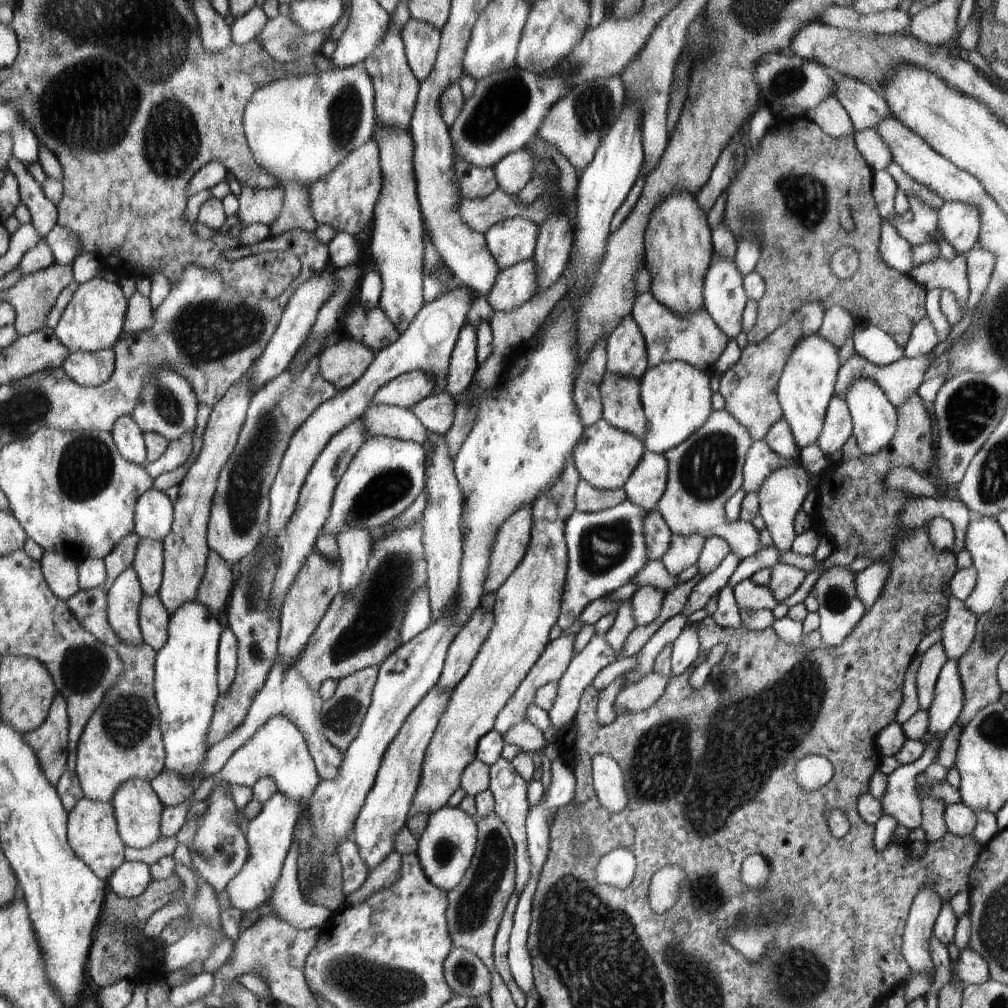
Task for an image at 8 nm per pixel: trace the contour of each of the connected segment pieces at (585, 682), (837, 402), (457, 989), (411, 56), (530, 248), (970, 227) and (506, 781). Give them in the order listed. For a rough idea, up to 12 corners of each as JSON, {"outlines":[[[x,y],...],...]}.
{"outlines":[[[616,613],[596,622],[597,638],[573,655],[547,712],[557,731],[576,716],[582,692],[618,660],[603,643]],[[833,396],[818,448],[832,456],[852,435],[846,401]],[[453,947],[443,969],[450,990],[480,998],[492,992],[490,970]],[[410,18],[401,30],[421,83],[434,68],[440,29]],[[528,218],[486,234],[500,272],[532,259],[539,228]],[[974,204],[938,209],[938,230],[959,254],[974,247],[981,226]],[[502,757],[489,767],[496,816],[515,844],[520,898],[532,872],[528,783]]]}

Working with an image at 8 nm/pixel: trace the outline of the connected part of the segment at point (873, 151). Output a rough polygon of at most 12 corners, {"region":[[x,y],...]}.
{"region":[[873,128],[854,132],[857,149],[873,171],[893,162]]}

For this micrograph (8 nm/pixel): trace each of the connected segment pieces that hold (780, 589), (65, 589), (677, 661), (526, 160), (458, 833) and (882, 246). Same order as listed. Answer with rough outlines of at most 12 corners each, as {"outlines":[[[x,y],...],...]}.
{"outlines":[[[778,561],[768,590],[780,602],[804,586],[806,571]],[[44,551],[42,574],[56,598],[80,590],[78,562]],[[687,623],[673,642],[672,676],[680,676],[700,654],[699,638]],[[530,147],[493,166],[498,188],[518,194],[534,172]],[[460,807],[429,815],[415,854],[440,890],[462,882],[478,842]],[[882,220],[878,254],[894,270],[914,268],[912,245]]]}

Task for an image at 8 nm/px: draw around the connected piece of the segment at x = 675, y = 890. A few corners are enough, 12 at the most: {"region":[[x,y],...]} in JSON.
{"region":[[662,866],[650,880],[648,900],[656,914],[680,900],[684,870]]}

